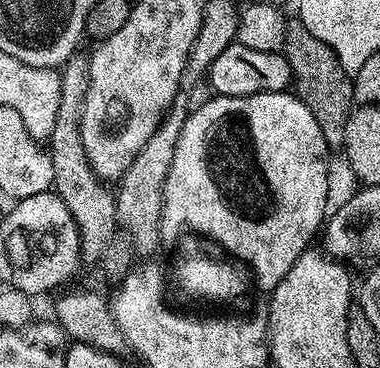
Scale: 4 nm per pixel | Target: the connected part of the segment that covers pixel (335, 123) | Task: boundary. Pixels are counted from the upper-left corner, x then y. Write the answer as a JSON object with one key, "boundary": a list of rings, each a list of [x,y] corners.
{"boundary":[[[300,18],[289,20],[283,55],[291,66],[295,94],[307,106],[307,110],[315,114],[315,122],[319,122],[319,130],[323,130],[325,144],[331,150],[344,149],[347,118],[355,107],[350,73],[339,66],[337,55],[329,49],[327,42],[319,42],[319,38],[315,38],[315,34],[303,26]]]}

